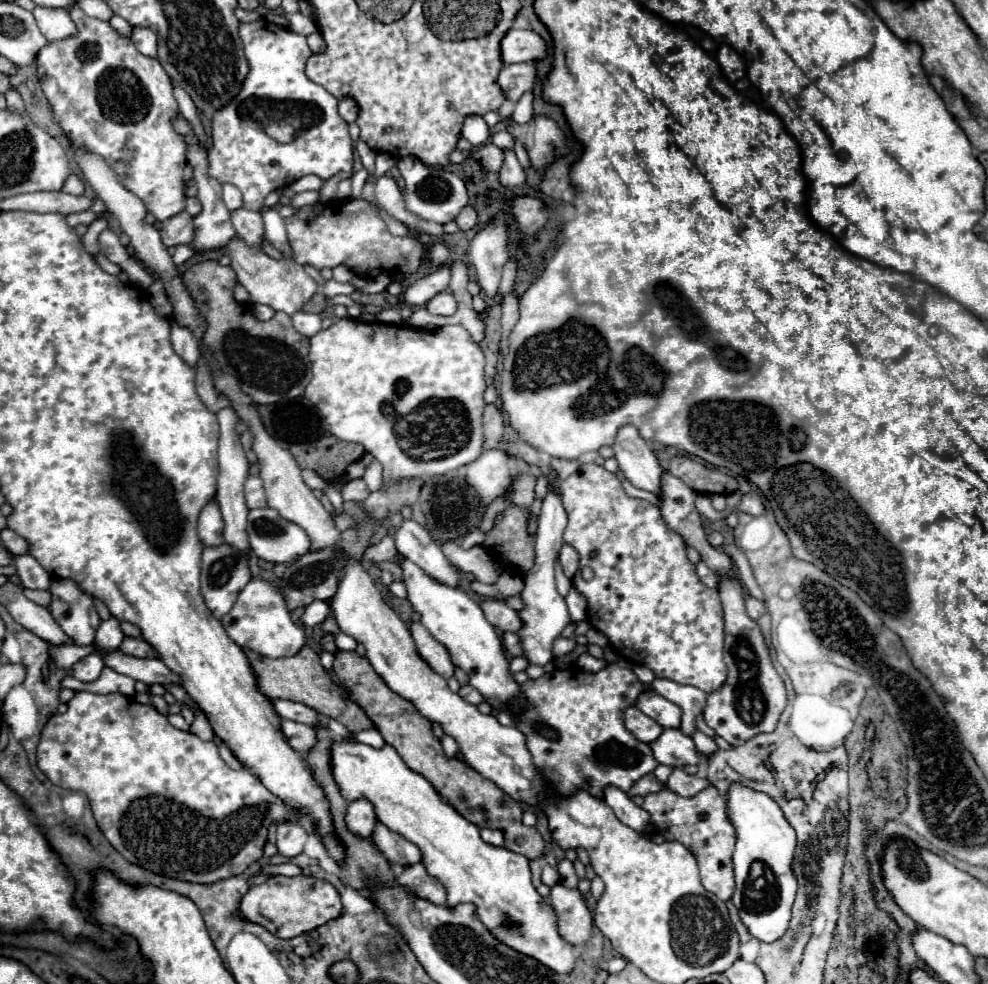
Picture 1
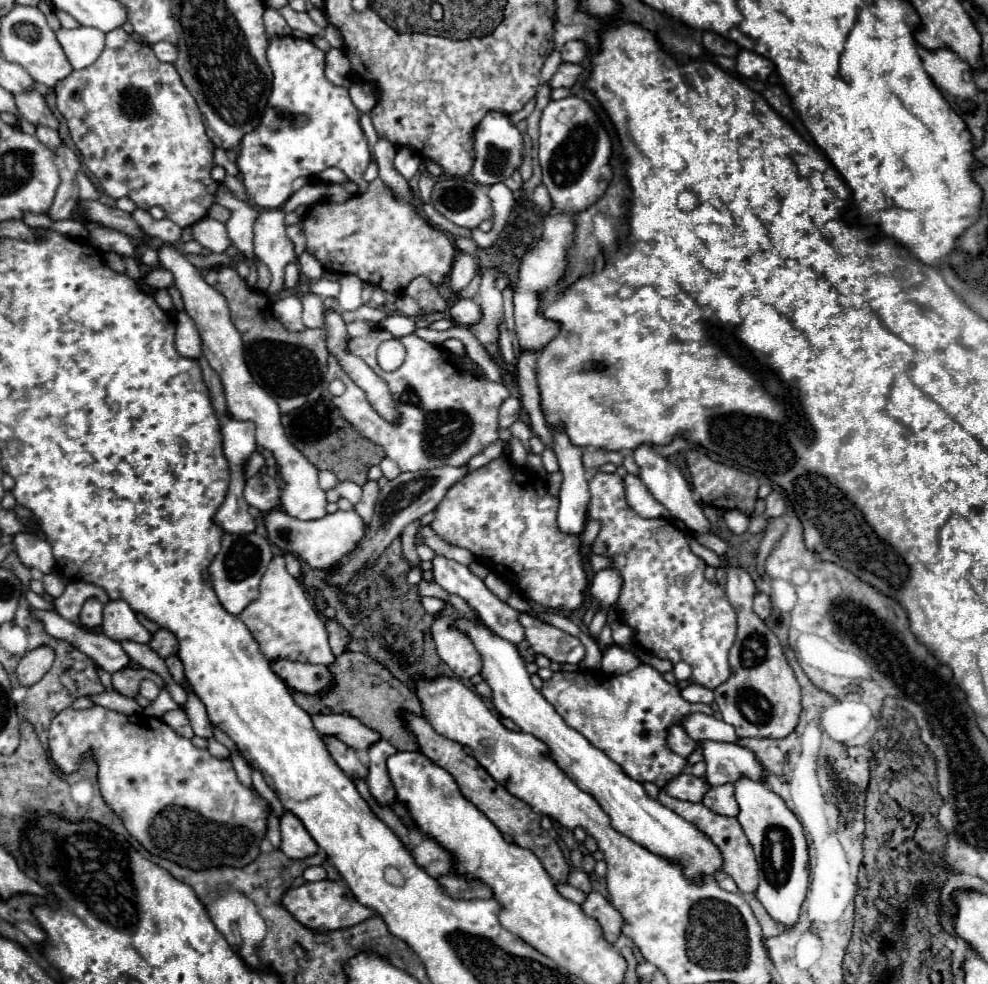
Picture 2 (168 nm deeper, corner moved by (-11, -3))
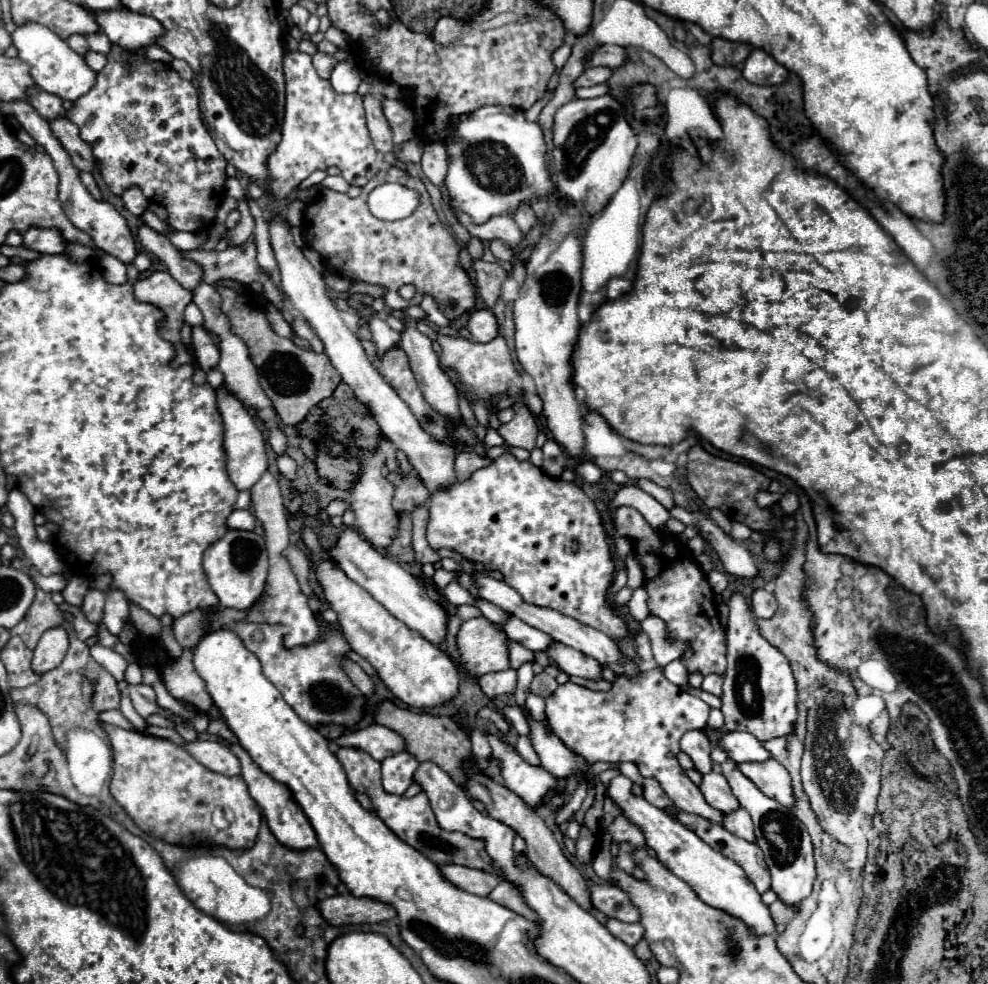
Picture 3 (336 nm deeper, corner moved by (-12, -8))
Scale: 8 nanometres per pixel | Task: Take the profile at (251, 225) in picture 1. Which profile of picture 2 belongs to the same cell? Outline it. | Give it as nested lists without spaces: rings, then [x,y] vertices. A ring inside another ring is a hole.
[[[261,210],[255,220],[255,256],[269,268],[272,278],[267,296],[274,296],[284,286],[287,262],[297,260],[293,244],[285,234],[285,210]]]

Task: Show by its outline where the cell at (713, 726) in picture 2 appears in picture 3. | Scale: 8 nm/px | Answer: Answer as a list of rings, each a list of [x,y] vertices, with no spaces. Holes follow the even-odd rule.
[[[732,731],[732,733],[724,735],[718,745],[724,747],[728,757],[734,759],[736,763],[752,763],[752,761],[760,763],[760,761],[772,759],[772,755],[764,749],[764,745],[750,733]]]

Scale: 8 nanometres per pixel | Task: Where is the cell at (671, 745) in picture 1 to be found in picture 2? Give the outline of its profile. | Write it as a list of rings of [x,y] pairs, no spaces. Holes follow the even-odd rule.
[[[703,740],[697,742],[707,764],[707,782],[719,786],[725,782],[735,782],[739,778],[763,780],[763,766],[753,756],[751,750],[737,744]]]

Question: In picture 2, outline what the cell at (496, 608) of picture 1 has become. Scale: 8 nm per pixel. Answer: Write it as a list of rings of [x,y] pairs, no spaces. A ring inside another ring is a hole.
[[[519,614],[519,622],[525,630],[525,640],[539,654],[559,664],[579,664],[585,656],[585,646],[579,638],[541,622],[531,614]]]

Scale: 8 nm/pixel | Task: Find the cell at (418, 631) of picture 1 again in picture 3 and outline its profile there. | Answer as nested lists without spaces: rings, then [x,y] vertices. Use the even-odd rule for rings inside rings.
[[[486,617],[464,621],[458,631],[458,649],[464,665],[476,677],[490,671],[504,671],[508,661],[508,635],[502,627],[494,625]]]

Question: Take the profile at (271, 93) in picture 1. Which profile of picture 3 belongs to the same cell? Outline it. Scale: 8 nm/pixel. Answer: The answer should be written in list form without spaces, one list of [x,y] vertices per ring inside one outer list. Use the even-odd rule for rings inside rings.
[[[300,51],[286,53],[284,57],[284,77],[286,77],[286,113],[282,125],[282,141],[278,149],[268,157],[268,169],[272,175],[272,183],[268,187],[260,187],[250,183],[248,193],[252,199],[260,199],[262,195],[270,195],[272,199],[284,199],[294,191],[312,171],[328,169],[336,165],[342,171],[342,177],[350,185],[364,187],[376,173],[376,149],[372,145],[362,97],[340,95],[332,89],[330,81],[320,79],[312,57]]]

